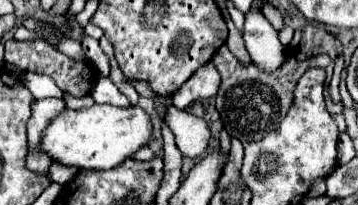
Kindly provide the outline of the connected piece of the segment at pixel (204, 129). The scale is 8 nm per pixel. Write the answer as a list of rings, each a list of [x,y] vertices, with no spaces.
[[[168,105],[164,121],[170,127],[170,131],[174,133],[176,145],[184,157],[196,159],[198,155],[202,155],[206,151],[210,131],[202,117],[196,117],[188,111],[176,109],[174,105]]]

